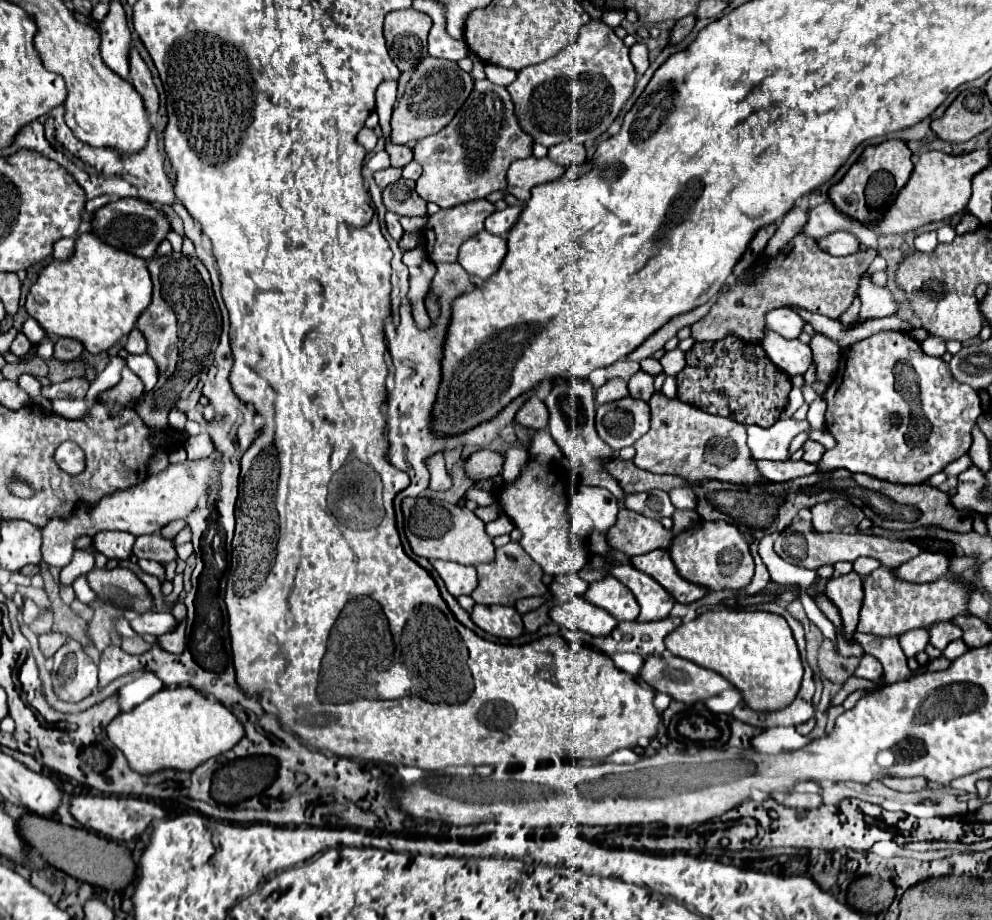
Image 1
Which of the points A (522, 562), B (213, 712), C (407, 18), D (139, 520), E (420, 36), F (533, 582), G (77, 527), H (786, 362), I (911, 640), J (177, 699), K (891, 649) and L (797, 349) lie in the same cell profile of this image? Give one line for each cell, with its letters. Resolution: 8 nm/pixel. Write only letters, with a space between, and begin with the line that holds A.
A F
B J
C E
D G
H L
I
K

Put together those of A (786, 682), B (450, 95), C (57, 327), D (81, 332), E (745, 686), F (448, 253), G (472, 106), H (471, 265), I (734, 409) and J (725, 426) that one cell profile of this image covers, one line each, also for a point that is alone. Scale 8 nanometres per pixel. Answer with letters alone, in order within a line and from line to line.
A E
B
C D
F
G
H
I
J

